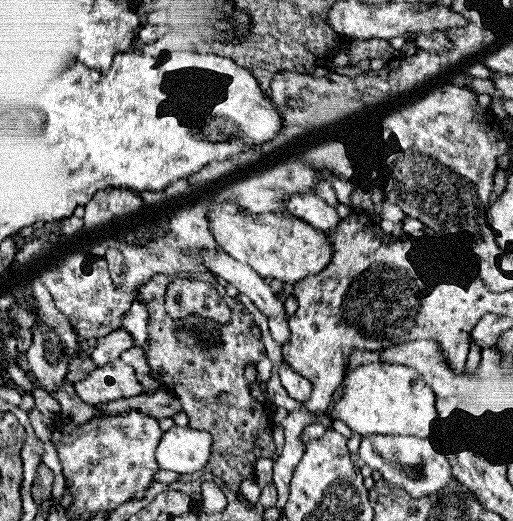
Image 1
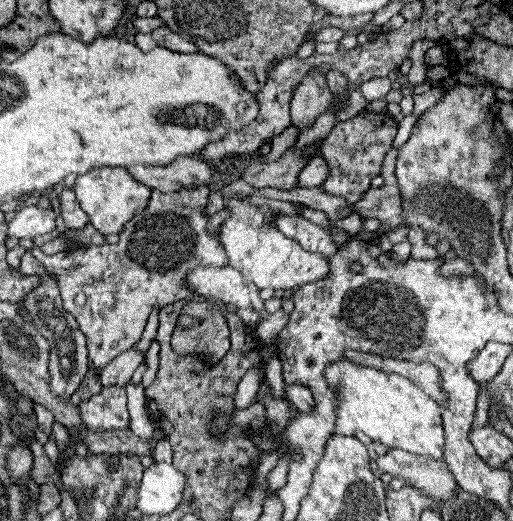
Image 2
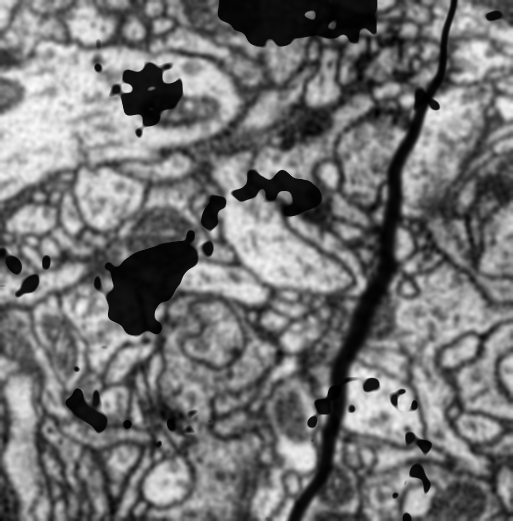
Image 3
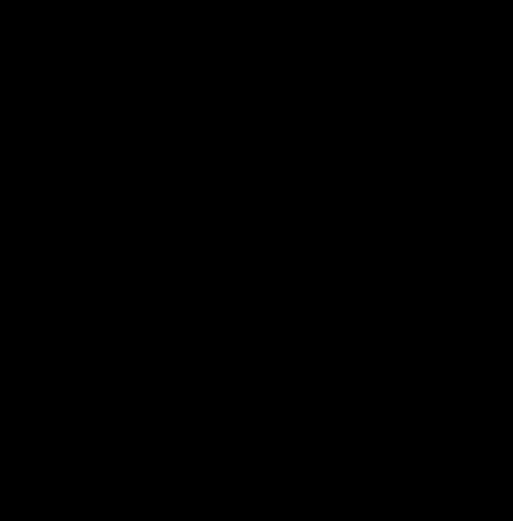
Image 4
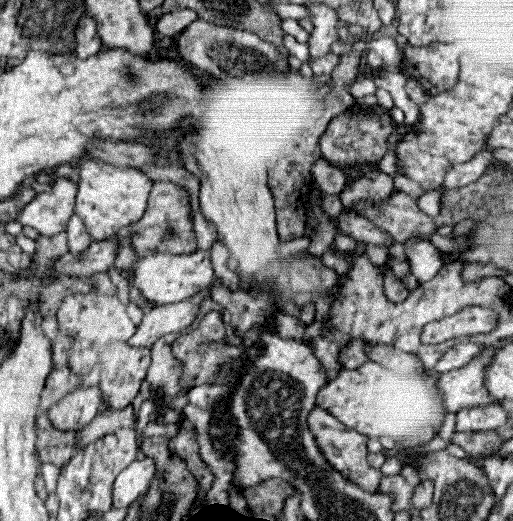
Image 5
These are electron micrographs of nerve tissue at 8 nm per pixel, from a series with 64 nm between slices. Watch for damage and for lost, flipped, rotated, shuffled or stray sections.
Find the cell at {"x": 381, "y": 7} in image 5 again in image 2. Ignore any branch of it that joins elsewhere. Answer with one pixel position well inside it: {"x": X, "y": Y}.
{"x": 414, "y": 11}

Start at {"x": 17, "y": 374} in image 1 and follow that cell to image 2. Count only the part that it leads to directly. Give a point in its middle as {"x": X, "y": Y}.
{"x": 45, "y": 419}

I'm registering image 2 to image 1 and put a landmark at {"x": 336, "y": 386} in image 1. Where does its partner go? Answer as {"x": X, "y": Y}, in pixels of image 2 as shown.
{"x": 344, "y": 390}

